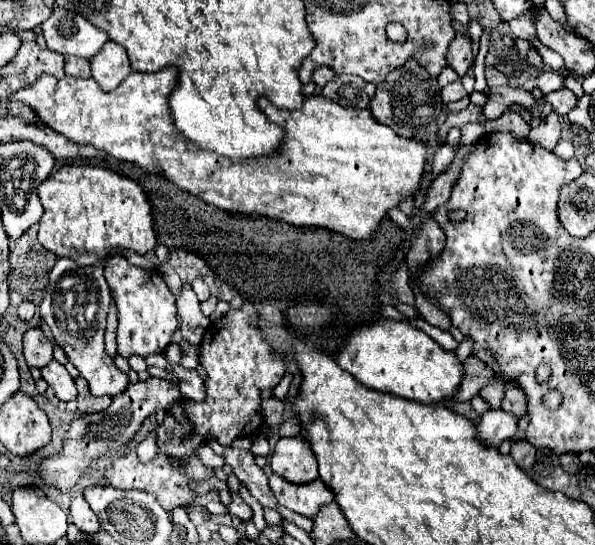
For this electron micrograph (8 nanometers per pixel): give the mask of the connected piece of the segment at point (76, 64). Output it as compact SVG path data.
M65 56L65 72L67 72L69 76L89 78L89 76L91 76L91 66L89 66L89 60L75 58L75 56Z

